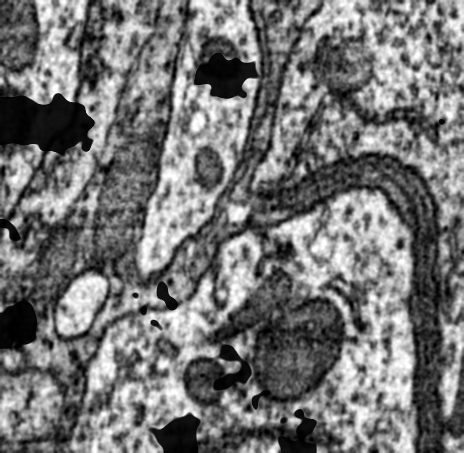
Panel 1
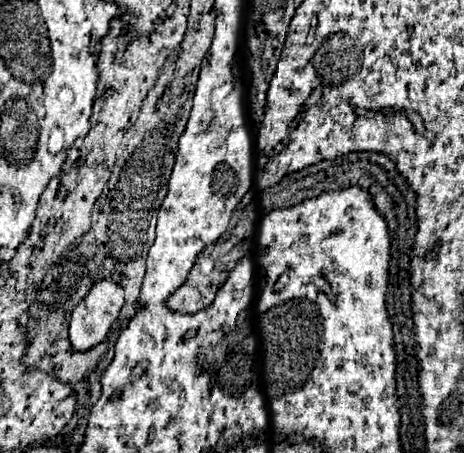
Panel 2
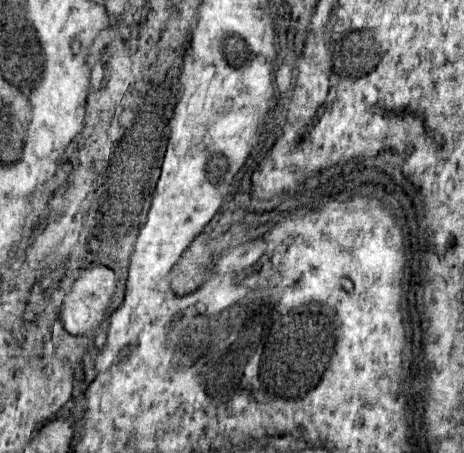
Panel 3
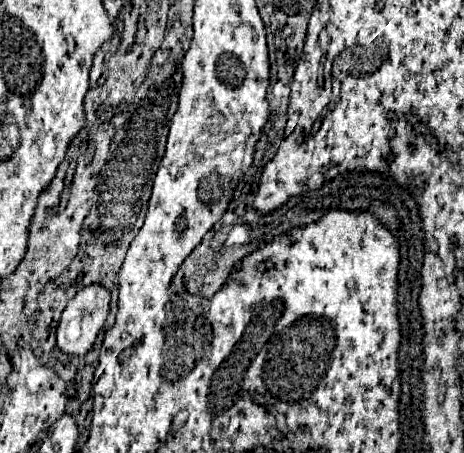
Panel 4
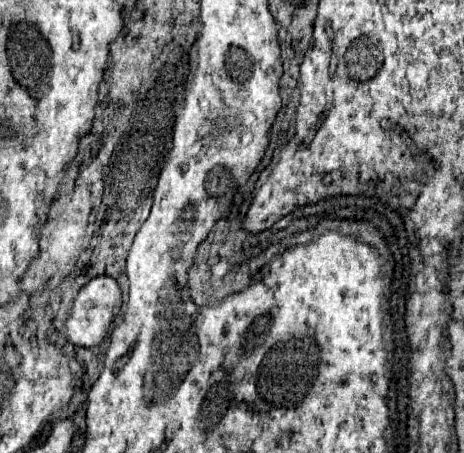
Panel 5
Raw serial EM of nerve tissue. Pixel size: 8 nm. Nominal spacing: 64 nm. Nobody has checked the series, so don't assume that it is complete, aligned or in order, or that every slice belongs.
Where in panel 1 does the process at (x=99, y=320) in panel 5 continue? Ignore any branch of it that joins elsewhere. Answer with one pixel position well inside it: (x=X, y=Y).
(x=77, y=310)

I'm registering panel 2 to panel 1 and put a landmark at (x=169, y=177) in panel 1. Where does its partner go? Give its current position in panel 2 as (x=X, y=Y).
(x=179, y=185)

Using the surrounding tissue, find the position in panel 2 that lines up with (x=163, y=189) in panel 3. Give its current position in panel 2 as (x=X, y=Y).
(x=170, y=207)

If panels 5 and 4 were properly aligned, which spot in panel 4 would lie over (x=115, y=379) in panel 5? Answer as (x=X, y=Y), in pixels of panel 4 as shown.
(x=121, y=371)

